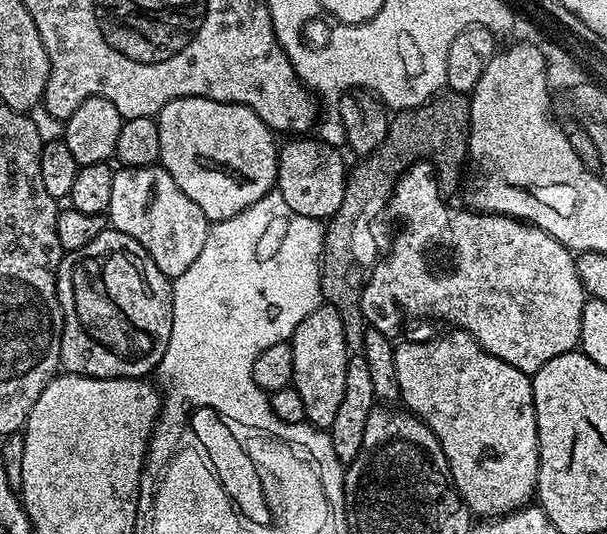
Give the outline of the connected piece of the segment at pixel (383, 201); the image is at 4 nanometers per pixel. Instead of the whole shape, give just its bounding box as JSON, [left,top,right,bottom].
[320,92,470,354]

